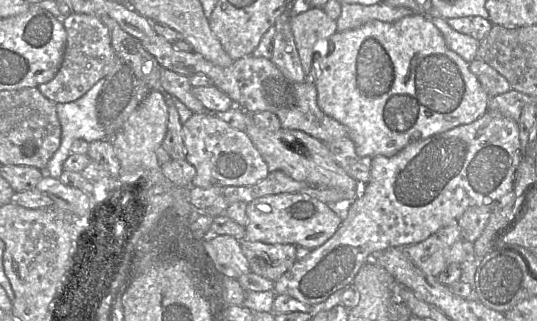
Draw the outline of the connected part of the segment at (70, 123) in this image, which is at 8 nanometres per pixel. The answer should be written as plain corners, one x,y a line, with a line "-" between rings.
105,77
76,101
56,103
57,115
61,124
61,143
45,170
41,170
44,171
44,175
60,178
63,163
71,154
71,145
76,139
83,139
88,143
108,139
96,111
97,98
104,85

